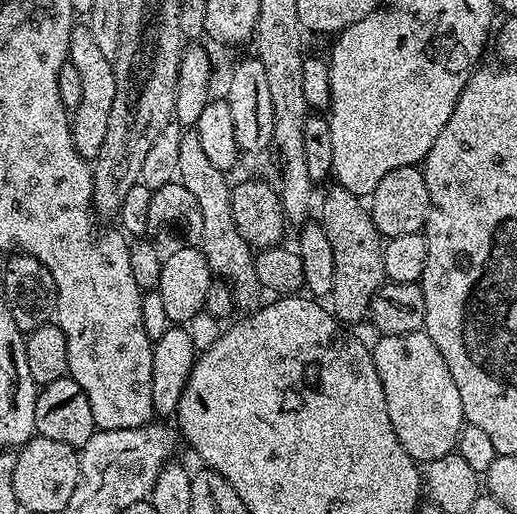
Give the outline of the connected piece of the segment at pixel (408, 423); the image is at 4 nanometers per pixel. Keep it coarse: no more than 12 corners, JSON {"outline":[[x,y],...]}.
{"outline":[[425,332],[372,346],[388,416],[419,464],[455,453],[466,417]]}

